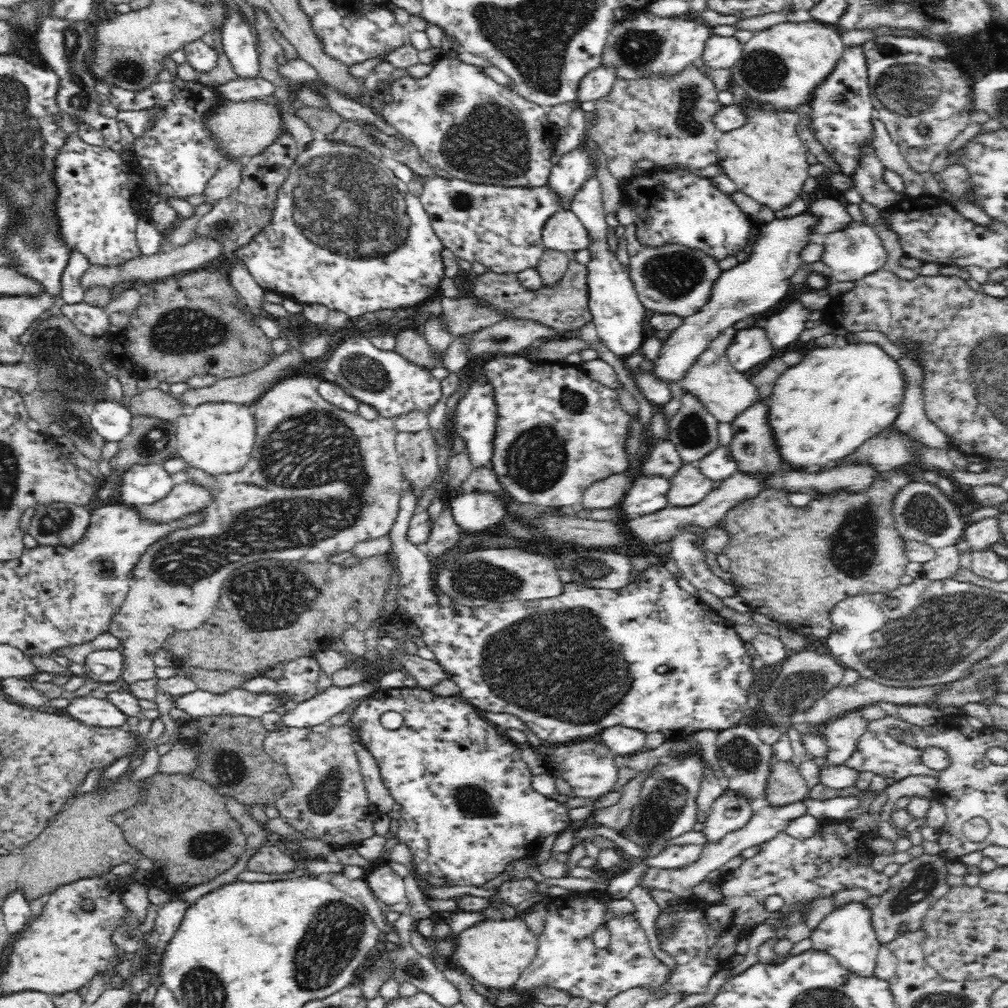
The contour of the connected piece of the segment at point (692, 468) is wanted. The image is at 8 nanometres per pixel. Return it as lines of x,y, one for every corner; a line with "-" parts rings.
695,463
683,464
671,478
672,488
668,494
670,506
687,507
700,502
710,494
712,480
701,472

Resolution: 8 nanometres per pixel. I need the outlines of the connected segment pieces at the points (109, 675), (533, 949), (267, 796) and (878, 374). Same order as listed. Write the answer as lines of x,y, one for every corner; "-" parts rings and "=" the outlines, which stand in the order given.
99,649
85,658
85,676
98,683
121,681
124,655
118,649
=
520,916
511,920
485,919
465,928
454,942
456,951
451,962
467,972
469,977
492,989
507,989
512,986
524,969
535,960
539,948
536,936
528,930
526,922
=
203,716
200,717
200,725
204,736
198,736
194,741
204,744
204,754
202,766
194,772
193,778
205,780
220,795
234,796
247,807
252,804
275,804
291,788
284,765
272,760
264,751
263,741
267,731
260,717
=
843,342
837,346
811,348
796,366
780,375
769,397
770,425
777,439
777,455
784,463
800,468
826,468
836,464
868,438
889,429
904,403
906,385
907,377
899,360
894,360
888,352
884,352
882,346
874,342

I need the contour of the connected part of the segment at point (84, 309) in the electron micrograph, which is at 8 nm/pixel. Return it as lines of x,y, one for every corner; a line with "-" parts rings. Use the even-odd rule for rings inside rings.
80,302
65,303
61,307
61,312
80,329
80,332
88,336
103,337
106,332
110,332
110,318
106,309

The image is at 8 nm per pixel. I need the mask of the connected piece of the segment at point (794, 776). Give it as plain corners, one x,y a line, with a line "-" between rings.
792,760
773,763
766,786
766,804
780,806
809,796
808,784
798,770

